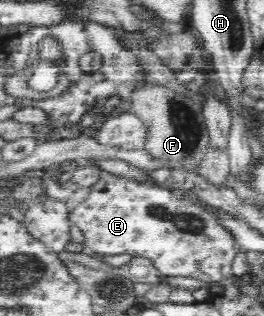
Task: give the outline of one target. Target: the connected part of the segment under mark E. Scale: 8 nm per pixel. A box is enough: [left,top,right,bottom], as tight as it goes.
[69,172,241,283]

